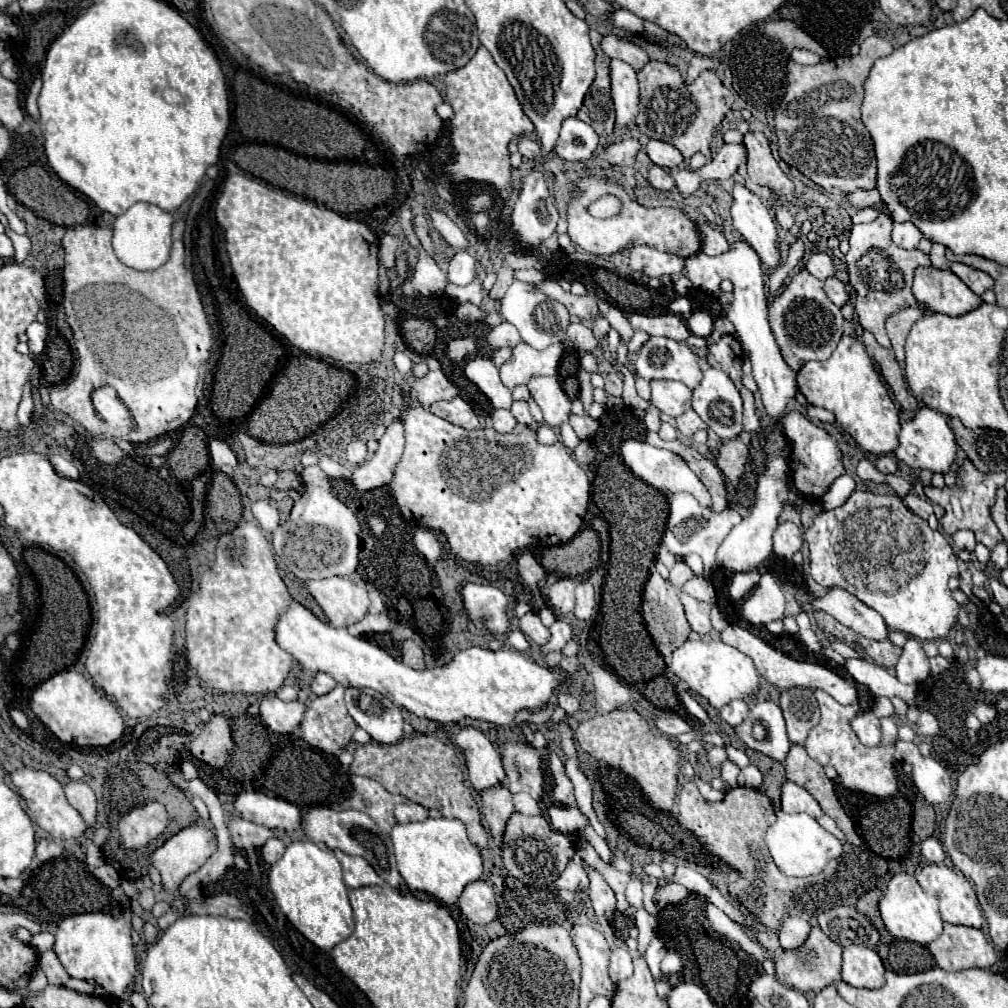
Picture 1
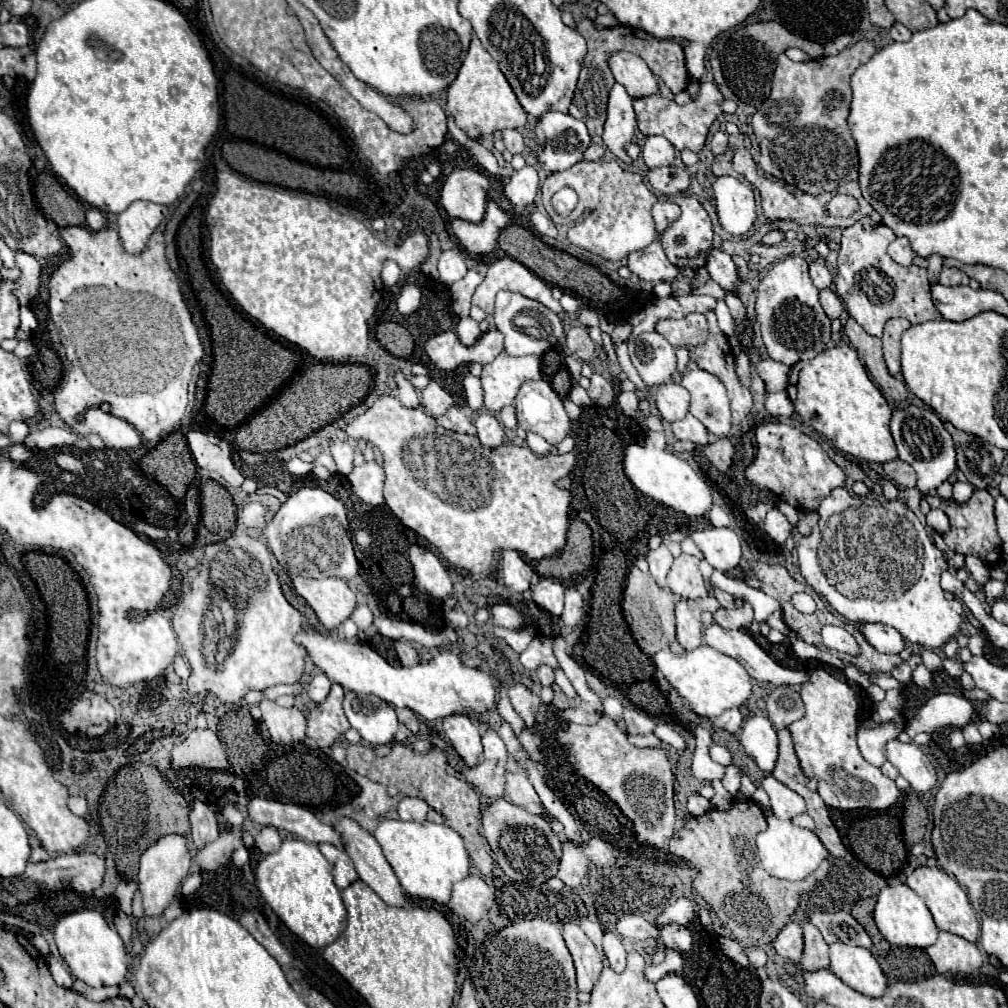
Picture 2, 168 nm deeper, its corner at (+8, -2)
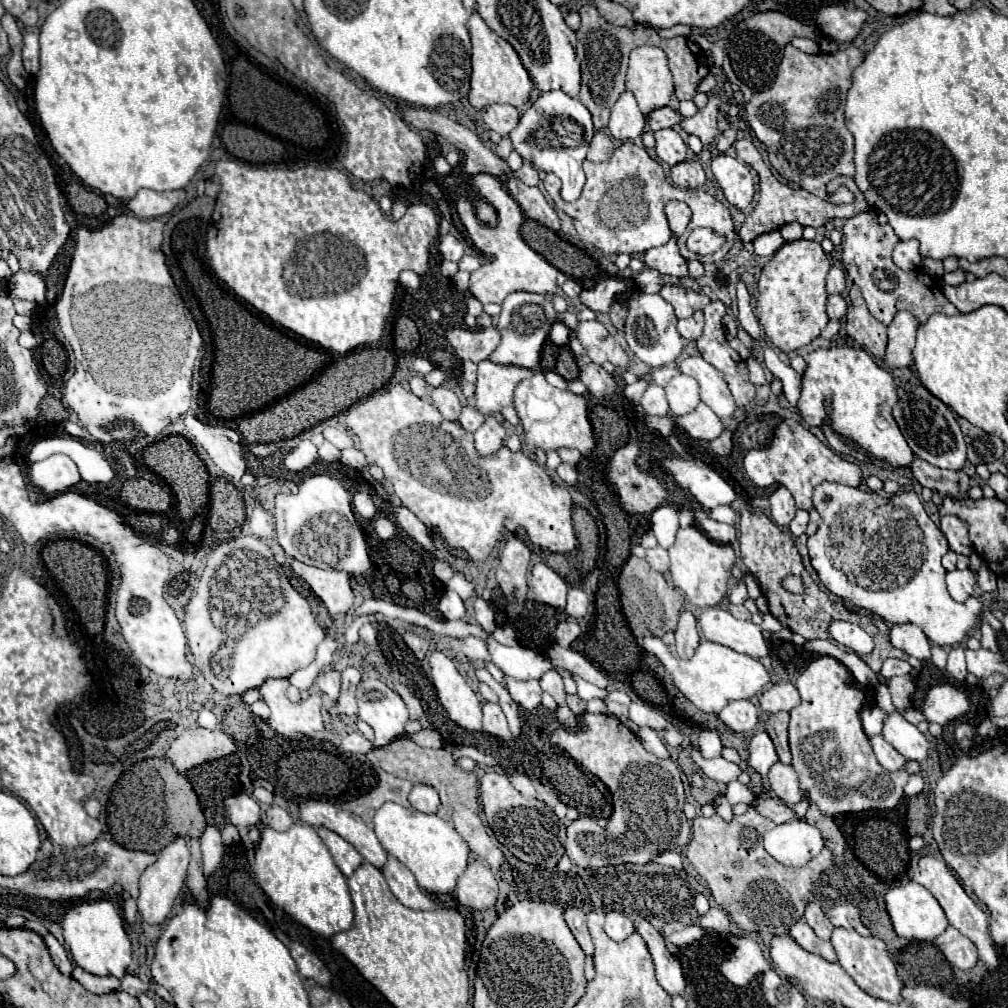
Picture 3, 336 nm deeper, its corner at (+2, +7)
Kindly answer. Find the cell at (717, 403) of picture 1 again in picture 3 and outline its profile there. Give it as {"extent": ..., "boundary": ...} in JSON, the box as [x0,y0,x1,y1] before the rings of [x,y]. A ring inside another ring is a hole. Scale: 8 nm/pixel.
{"extent":[678,356,736,418],"boundary":[[[688,356],[680,362],[678,370],[698,380],[700,384],[700,400],[708,404],[720,418],[728,418],[734,414],[736,404],[732,394],[728,392],[724,380],[720,380],[716,368],[708,364],[702,356]]]}

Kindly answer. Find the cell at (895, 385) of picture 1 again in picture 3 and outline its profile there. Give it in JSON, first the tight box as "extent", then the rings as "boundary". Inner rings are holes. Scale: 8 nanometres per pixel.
{"extent":[846,284,886,360],"boundary":[[[856,284],[850,288],[850,306],[846,314],[846,330],[848,336],[854,338],[858,346],[862,346],[868,354],[882,360],[886,350],[886,326],[880,324],[866,308],[864,298]]]}

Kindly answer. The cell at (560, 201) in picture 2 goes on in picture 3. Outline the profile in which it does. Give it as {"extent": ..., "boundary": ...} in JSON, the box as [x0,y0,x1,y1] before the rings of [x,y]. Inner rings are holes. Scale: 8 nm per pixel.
{"extent":[508,90,594,202],"boundary":[[[560,90],[542,92],[532,102],[532,106],[526,112],[522,112],[516,128],[508,134],[514,150],[524,160],[528,160],[530,164],[534,164],[544,172],[556,174],[562,180],[562,198],[566,202],[576,200],[582,192],[582,186],[586,180],[582,172],[582,162],[586,158],[586,150],[592,136],[594,136],[594,126],[592,126],[592,116],[588,108],[580,100]],[[556,118],[568,118],[572,124],[566,124],[568,128],[564,128],[560,122],[556,122]]]}

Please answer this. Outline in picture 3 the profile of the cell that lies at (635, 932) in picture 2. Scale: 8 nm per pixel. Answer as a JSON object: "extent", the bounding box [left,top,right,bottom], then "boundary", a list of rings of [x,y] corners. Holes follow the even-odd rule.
{"extent":[636,920,686,996],"boundary":[[[642,920],[636,926],[636,932],[644,938],[648,952],[654,958],[654,966],[656,966],[656,980],[658,984],[672,996],[672,994],[682,994],[684,986],[686,986],[686,978],[682,974],[682,966],[680,962],[668,952],[662,934],[648,922]]]}

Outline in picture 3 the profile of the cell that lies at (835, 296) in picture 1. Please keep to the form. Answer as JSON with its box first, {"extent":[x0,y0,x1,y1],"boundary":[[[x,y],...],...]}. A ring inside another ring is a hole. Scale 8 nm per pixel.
{"extent":[828,296,846,320],"boundary":[[[828,296],[828,318],[830,320],[844,320],[846,316],[846,300],[842,296]]]}

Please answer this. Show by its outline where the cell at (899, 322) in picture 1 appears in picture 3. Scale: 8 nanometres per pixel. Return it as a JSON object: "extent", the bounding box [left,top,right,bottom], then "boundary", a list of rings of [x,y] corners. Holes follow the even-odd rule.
{"extent":[884,312,916,368],"boundary":[[[898,312],[888,326],[888,346],[884,362],[888,368],[906,368],[912,364],[912,348],[916,340],[916,318],[910,312]]]}

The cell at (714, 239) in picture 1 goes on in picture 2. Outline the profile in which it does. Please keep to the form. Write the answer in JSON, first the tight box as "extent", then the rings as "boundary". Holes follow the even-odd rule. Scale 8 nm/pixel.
{"extent":[706,247,738,291],"boundary":[[[712,247],[708,251],[708,257],[706,257],[706,271],[710,273],[710,277],[720,285],[724,287],[726,291],[730,291],[734,287],[734,281],[738,279],[736,275],[736,265],[732,261],[732,257],[722,251],[720,247]]]}

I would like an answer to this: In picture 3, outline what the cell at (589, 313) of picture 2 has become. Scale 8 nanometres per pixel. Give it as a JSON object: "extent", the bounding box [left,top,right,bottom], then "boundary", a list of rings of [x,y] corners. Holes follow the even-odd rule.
{"extent":[580,278,626,312],"boundary":[[[604,278],[594,288],[580,292],[580,302],[594,312],[608,312],[614,300],[626,292],[626,286],[620,278]]]}

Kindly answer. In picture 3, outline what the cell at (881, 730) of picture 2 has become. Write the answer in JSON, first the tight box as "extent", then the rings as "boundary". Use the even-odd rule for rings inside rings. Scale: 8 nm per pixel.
{"extent":[870,736,908,772],"boundary":[[[874,736],[874,738],[870,738],[870,742],[872,742],[872,748],[874,748],[874,754],[876,754],[878,762],[886,770],[890,770],[890,772],[904,770],[904,766],[908,764],[908,760],[898,750],[894,750],[882,736]]]}

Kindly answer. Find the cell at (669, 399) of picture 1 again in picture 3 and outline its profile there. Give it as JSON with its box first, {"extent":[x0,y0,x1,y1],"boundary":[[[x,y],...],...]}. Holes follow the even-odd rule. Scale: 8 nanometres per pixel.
{"extent":[666,374,698,416],"boundary":[[[676,374],[668,386],[666,386],[666,396],[668,396],[668,404],[674,416],[684,416],[688,412],[692,412],[698,402],[698,384],[692,376],[684,376],[684,374]]]}

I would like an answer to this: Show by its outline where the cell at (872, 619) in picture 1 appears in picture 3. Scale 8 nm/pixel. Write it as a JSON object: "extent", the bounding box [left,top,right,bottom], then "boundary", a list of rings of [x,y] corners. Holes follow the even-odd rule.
{"extent":[890,624,930,660],"boundary":[[[896,624],[890,628],[892,646],[904,650],[918,660],[930,660],[930,642],[924,632],[914,624]]]}

